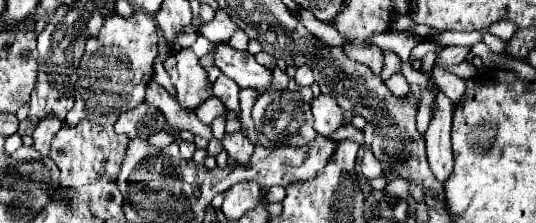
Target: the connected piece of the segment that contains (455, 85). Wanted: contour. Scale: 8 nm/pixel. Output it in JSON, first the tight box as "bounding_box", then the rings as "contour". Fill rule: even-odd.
{"bounding_box":[433,64,465,102],"contour":[[[437,64],[433,66],[433,82],[437,84],[437,88],[447,96],[447,98],[451,98],[453,102],[457,102],[457,100],[461,100],[461,96],[463,96],[463,92],[465,92],[465,80],[463,78],[459,78],[459,76],[455,76],[455,74],[449,74],[449,72],[445,72],[445,70],[439,70],[437,68]]]}

